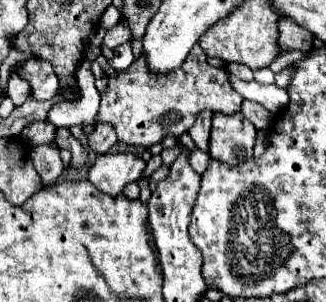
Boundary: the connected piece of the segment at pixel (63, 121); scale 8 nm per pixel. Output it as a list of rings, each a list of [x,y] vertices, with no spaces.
[[[83,60],[79,64],[77,82],[79,82],[81,98],[77,102],[57,102],[47,114],[47,122],[51,122],[57,128],[97,124],[97,108],[99,108],[101,96],[95,88],[95,76],[93,76],[89,60]]]

